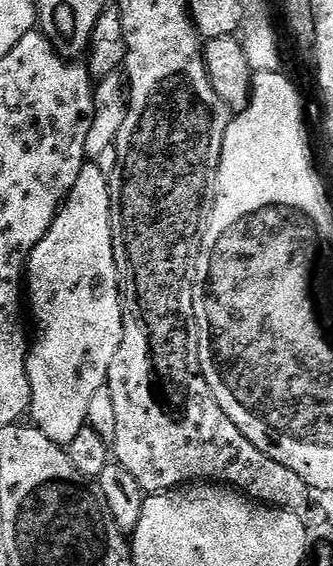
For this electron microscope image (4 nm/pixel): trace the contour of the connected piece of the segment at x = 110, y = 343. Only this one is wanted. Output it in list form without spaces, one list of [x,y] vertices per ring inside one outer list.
[[[88,163],[80,171],[80,179],[76,179],[76,187],[62,202],[62,208],[58,210],[52,227],[48,227],[48,235],[36,243],[29,261],[26,263],[25,280],[28,282],[28,309],[34,312],[34,321],[38,324],[38,338],[33,338],[28,349],[26,366],[28,367],[28,383],[30,384],[30,411],[29,416],[34,417],[33,424],[43,433],[48,435],[60,446],[70,446],[76,435],[80,434],[82,428],[87,426],[86,416],[88,415],[89,403],[92,395],[107,384],[106,376],[112,367],[112,359],[116,359],[116,351],[120,351],[122,342],[122,289],[118,285],[118,264],[114,258],[114,236],[112,235],[112,181],[100,166]]]

